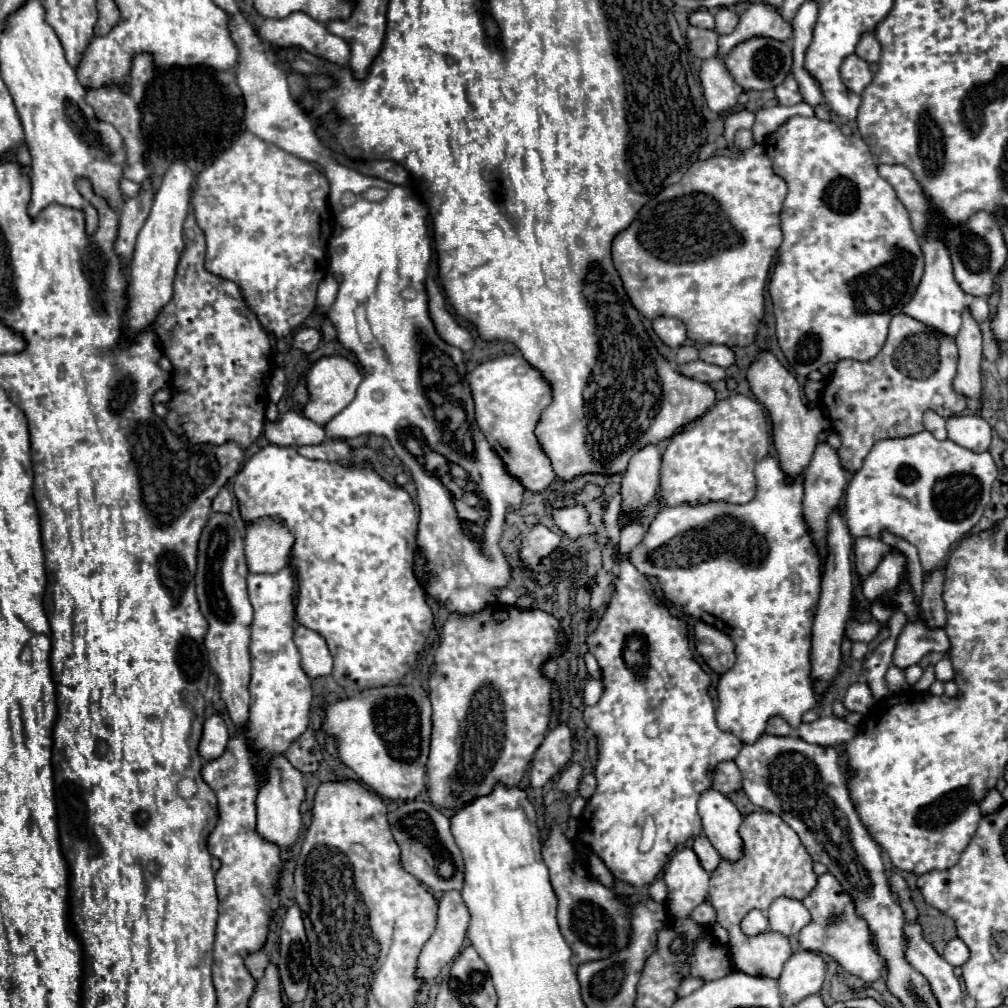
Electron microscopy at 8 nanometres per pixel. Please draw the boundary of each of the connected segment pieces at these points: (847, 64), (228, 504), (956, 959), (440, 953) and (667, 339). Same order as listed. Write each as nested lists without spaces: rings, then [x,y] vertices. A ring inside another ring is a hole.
[[[856,54],[844,58],[842,66],[840,66],[840,74],[842,74],[842,80],[844,84],[856,92],[856,94],[862,94],[864,88],[872,82],[872,72],[870,72],[870,66],[868,62],[860,60]]]
[[[222,488],[212,502],[212,510],[214,512],[230,512],[230,508],[232,508],[232,496],[226,488]]]
[[[954,938],[944,948],[944,960],[952,966],[962,966],[968,960],[968,948],[960,938]]]
[[[444,892],[442,898],[438,900],[438,912],[436,912],[436,930],[430,936],[430,940],[422,946],[422,952],[418,956],[418,966],[416,966],[416,978],[420,984],[432,982],[434,978],[440,976],[440,970],[450,964],[462,950],[464,938],[466,938],[466,930],[468,930],[468,908],[462,902],[460,892]]]
[[[656,318],[652,322],[652,330],[668,348],[678,348],[686,342],[686,328],[676,318]]]

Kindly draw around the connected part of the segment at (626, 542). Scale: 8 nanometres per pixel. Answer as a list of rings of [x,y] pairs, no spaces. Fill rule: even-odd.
[[[630,524],[630,526],[624,526],[624,540],[620,542],[620,552],[626,554],[628,550],[632,550],[646,534],[646,528],[640,526],[640,524]]]

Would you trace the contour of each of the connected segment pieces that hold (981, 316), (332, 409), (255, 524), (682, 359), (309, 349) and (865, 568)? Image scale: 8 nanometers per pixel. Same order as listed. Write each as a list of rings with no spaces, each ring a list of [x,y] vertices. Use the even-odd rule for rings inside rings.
[[[972,298],[968,310],[970,310],[970,314],[974,316],[976,322],[984,322],[984,320],[990,318],[990,310],[988,310],[986,298]]]
[[[322,358],[322,360],[318,360],[310,368],[310,372],[306,374],[306,388],[310,394],[310,400],[304,406],[304,414],[310,420],[314,420],[316,424],[330,422],[342,408],[346,408],[352,402],[360,380],[362,380],[362,374],[360,374],[358,366],[346,358]]]
[[[256,518],[246,522],[246,560],[250,572],[276,572],[290,556],[294,536],[280,518]]]
[[[692,346],[678,348],[678,354],[676,354],[678,364],[686,364],[686,362],[694,362],[694,360],[698,360],[698,350],[696,348],[692,348]]]
[[[300,328],[300,330],[294,334],[292,346],[294,346],[296,350],[300,350],[302,354],[312,354],[312,352],[318,348],[320,340],[322,340],[322,336],[320,336],[320,332],[318,332],[316,328]]]
[[[856,538],[854,540],[854,568],[860,580],[866,580],[882,562],[882,558],[894,550],[876,538]]]

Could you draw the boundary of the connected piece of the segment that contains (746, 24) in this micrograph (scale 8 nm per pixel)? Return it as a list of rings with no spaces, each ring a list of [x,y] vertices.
[[[750,4],[750,8],[740,16],[740,22],[732,34],[718,38],[718,56],[724,60],[728,52],[738,46],[740,42],[746,42],[750,38],[772,38],[772,40],[790,40],[792,38],[792,26],[784,24],[780,12],[772,12],[768,4]]]

